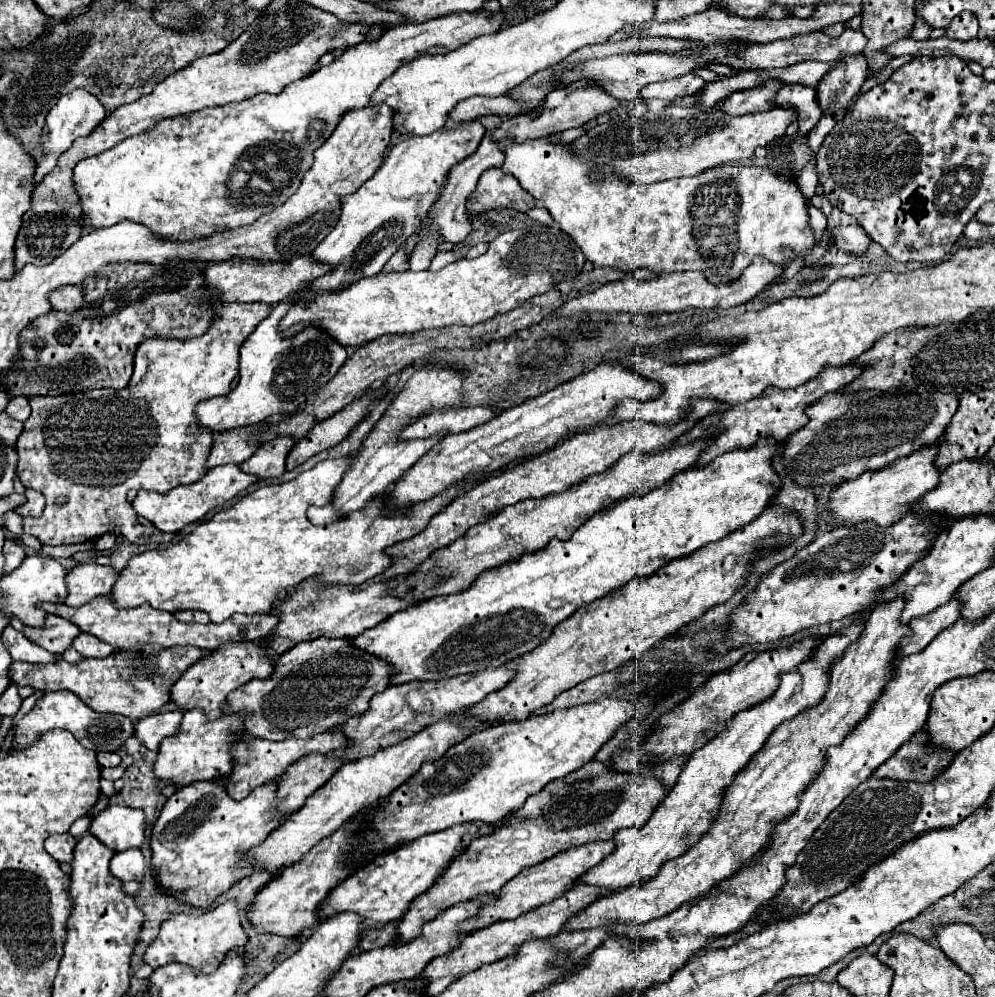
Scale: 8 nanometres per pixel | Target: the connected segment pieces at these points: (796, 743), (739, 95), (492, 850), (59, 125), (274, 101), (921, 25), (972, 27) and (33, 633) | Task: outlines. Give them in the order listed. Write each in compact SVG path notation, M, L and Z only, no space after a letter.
M889 602L889 606L877 606L877 610L873 610L865 624L865 634L861 634L861 638L845 650L845 658L833 666L823 700L771 732L771 738L763 748L727 786L719 814L713 818L709 830L699 838L699 842L689 846L681 856L667 860L655 878L637 886L621 888L609 898L599 898L589 906L589 910L585 910L585 914L577 914L577 918L573 918L573 922L563 930L609 924L613 934L627 932L631 934L629 938L639 938L637 926L677 910L681 902L689 902L689 898L697 898L697 894L709 892L713 882L729 878L733 870L739 870L745 860L753 858L767 844L771 826L797 810L797 794L821 770L827 748L839 744L881 696L885 682L891 678L895 648L901 638L909 636L909 626L901 626L899 616L901 602Z
M765 82L765 86L757 86L753 90L741 90L731 94L717 106L723 114L741 116L749 112L763 112L775 106L775 94L781 88L781 82Z
M599 760L587 762L567 778L555 780L539 794L529 796L525 806L497 822L491 834L477 836L469 848L465 848L465 854L455 858L453 866L445 870L441 882L411 902L407 914L401 918L401 942L413 940L425 922L437 918L447 908L475 898L481 892L495 894L523 870L545 862L571 846L611 840L621 828L645 826L665 796L667 788L657 776L619 772Z
M75 88L71 94L61 96L59 102L57 102L57 104L49 110L49 114L47 114L45 134L43 134L43 146L45 146L43 152L45 152L45 154L43 154L41 164L39 164L37 170L35 170L35 184L39 184L41 178L55 168L59 156L61 156L65 150L69 150L69 146L73 144L73 140L79 138L79 136L89 134L89 132L105 118L105 114L107 114L107 112L105 112L103 104L101 104L93 94L89 94L85 88Z
M479 10L473 14L443 16L423 24L387 28L377 42L361 42L353 46L353 50L345 50L341 58L335 58L329 66L319 68L309 78L291 82L281 94L255 94L237 106L221 106L217 110L199 110L197 114L187 114L185 118L169 118L153 126L153 130L129 136L113 148L85 158L75 166L73 180L77 192L81 194L85 226L103 228L121 220L133 220L145 222L145 226L149 226L155 234L177 240L201 238L217 228L231 230L253 224L257 216L273 212L297 192L303 174L313 164L313 152L331 136L343 112L369 106L371 94L385 78L393 76L397 68L423 54L451 52L477 36L497 32L501 22L501 12L487 14L485 10Z
M919 16L919 18L915 18L913 32L909 34L909 38L913 38L913 40L927 40L929 34L931 34L931 30L933 30L933 28Z
M961 12L957 18L953 18L953 22L947 28L947 38L953 40L971 40L977 38L977 18L973 12Z
M49 614L45 618L45 626L41 630L33 630L33 628L25 628L23 634L39 644L41 648L45 648L47 652L53 654L63 654L67 648L71 648L73 640L79 636L81 630L77 630L77 626L73 626L73 622L59 618L55 614Z

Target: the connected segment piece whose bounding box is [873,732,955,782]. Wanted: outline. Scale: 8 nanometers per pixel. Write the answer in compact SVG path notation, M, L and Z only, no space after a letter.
M917 732L909 738L885 764L881 764L873 774L893 778L893 780L921 780L927 782L935 778L953 760L953 752L935 750L925 746L927 734Z

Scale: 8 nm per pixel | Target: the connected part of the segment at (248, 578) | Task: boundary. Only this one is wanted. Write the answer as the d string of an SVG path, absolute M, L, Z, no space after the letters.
M355 456L321 460L289 482L263 486L243 496L233 508L221 510L179 542L133 556L121 572L121 582L113 588L113 602L121 608L149 602L155 610L167 612L205 610L211 622L221 624L233 612L271 612L281 590L297 586L311 576L325 578L325 582L363 584L383 574L393 564L393 558L385 552L389 546L421 532L433 514L441 512L467 488L487 478L479 472L469 474L431 500L411 504L397 512L389 506L389 492L383 492L345 518L327 526L313 526L307 518L307 508L333 502L333 492L353 458Z

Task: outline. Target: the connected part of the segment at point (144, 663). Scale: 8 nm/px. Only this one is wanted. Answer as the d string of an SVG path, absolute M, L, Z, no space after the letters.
M177 646L177 650L143 650L141 654L133 654L133 650L119 650L109 658L85 658L79 664L69 664L65 660L55 664L13 662L9 678L17 686L33 686L35 690L43 692L75 692L87 706L97 712L125 714L133 718L133 722L137 722L161 710L171 700L171 688L179 680L179 676L203 658L205 652L197 650L195 646Z

